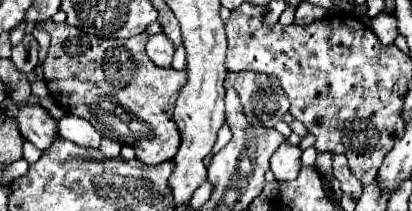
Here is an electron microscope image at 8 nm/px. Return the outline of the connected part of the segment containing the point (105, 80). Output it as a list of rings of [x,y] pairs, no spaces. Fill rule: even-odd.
[[[49,20],[45,24],[39,24],[39,28],[51,34],[51,46],[43,62],[45,82],[47,82],[51,98],[65,112],[89,120],[97,128],[97,132],[103,134],[105,138],[133,146],[137,150],[137,158],[145,162],[147,166],[173,160],[173,156],[177,154],[177,146],[181,144],[181,136],[173,120],[173,108],[175,108],[175,100],[181,86],[185,86],[187,74],[173,68],[159,68],[151,62],[151,58],[145,52],[145,44],[149,38],[147,32],[127,40],[119,40],[119,38],[103,40],[97,36],[85,34],[75,26],[67,26],[65,22],[55,24],[53,20]]]

